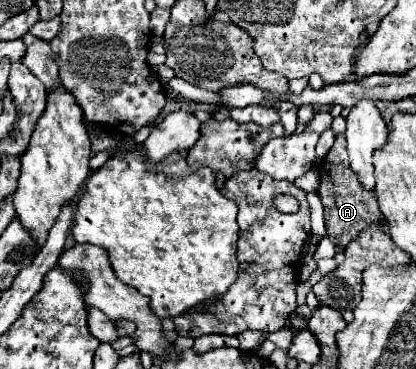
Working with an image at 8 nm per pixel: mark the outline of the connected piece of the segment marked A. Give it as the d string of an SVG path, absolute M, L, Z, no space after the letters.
M336 135L336 141L328 155L322 161L320 167L320 191L318 191L322 203L324 203L324 215L326 215L326 227L332 243L346 247L366 225L372 221L382 221L382 213L376 203L374 191L368 191L362 187L358 175L350 169L350 163L346 159L346 137Z

